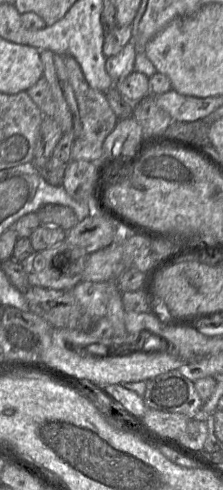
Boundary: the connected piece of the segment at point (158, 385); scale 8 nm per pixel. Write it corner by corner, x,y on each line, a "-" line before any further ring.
172,370
146,381
143,400
148,409
179,413
189,419
201,416
203,401
194,383
179,370

